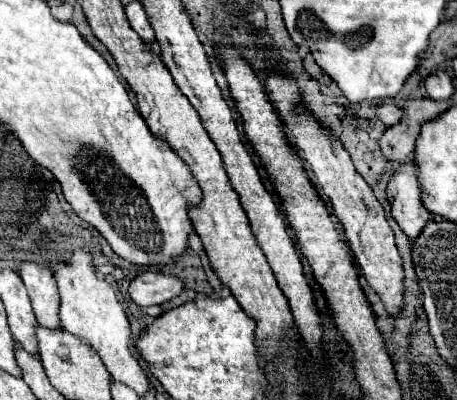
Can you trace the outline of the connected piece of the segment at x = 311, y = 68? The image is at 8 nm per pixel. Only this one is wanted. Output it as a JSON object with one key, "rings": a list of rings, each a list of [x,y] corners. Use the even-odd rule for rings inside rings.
{"rings":[[[307,53],[305,55],[305,59],[303,59],[303,65],[305,65],[305,71],[313,77],[313,79],[319,79],[321,83],[331,83],[331,77],[315,63],[315,59],[311,57],[311,53]]]}

